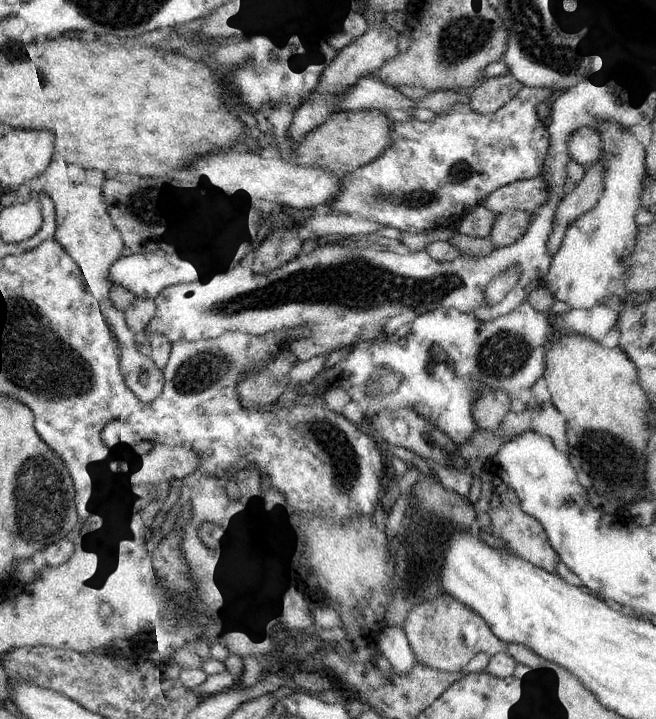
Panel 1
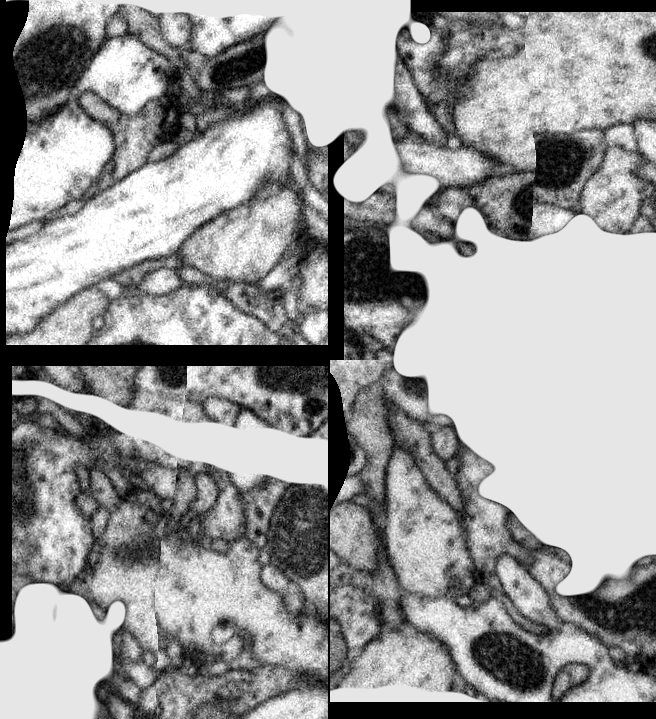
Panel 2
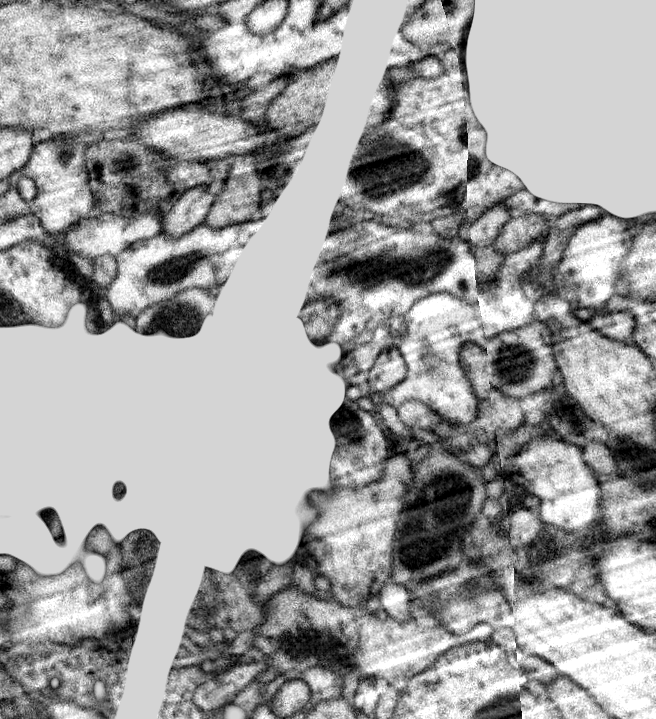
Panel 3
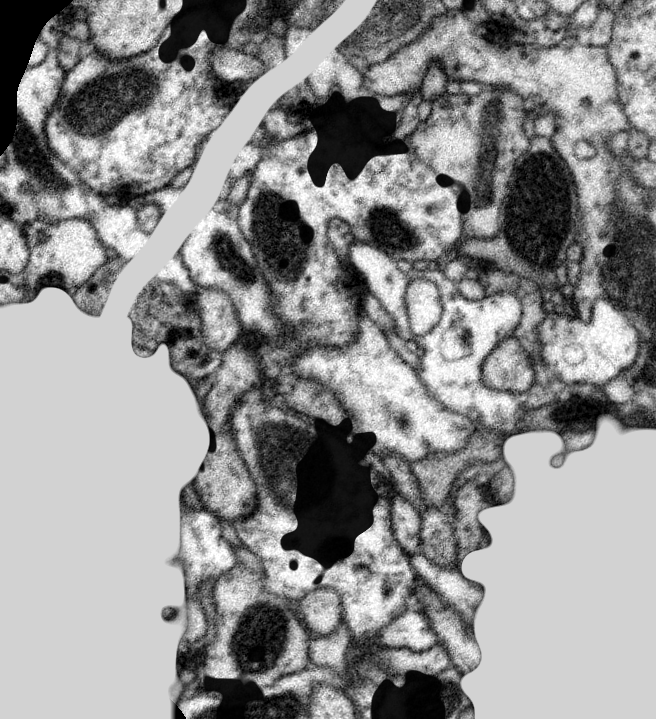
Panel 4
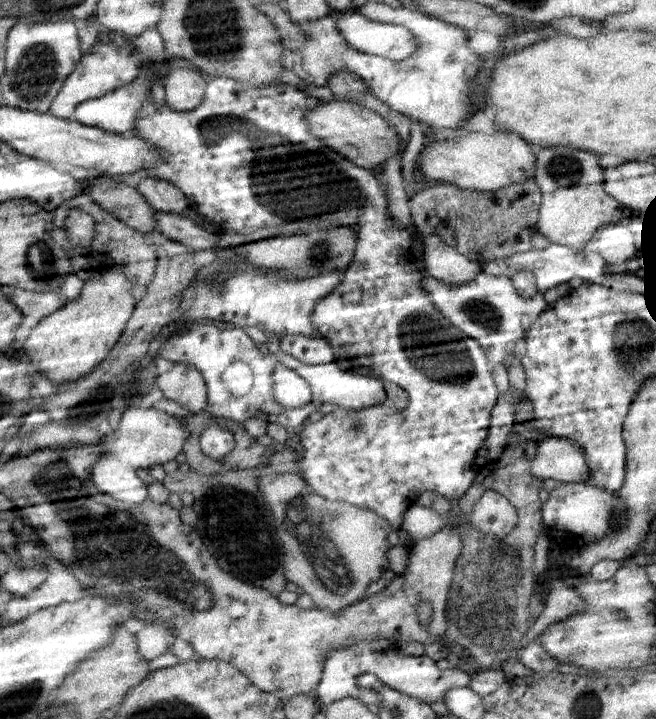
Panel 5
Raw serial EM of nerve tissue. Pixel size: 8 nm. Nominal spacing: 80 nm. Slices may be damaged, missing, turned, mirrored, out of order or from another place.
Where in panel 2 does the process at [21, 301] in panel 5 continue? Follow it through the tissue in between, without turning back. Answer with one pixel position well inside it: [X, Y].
[496, 657]

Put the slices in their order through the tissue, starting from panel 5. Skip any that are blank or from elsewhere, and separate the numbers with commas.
5, 4, 3, 1, 2

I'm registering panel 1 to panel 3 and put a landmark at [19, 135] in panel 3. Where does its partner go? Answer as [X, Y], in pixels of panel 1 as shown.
[33, 143]

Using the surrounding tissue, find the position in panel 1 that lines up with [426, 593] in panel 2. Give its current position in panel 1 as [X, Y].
[585, 306]

